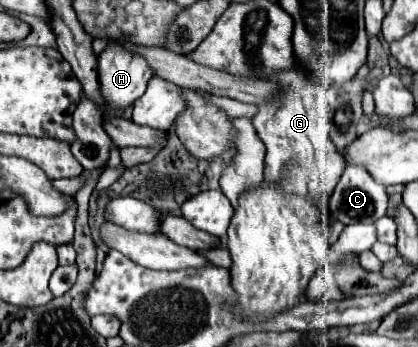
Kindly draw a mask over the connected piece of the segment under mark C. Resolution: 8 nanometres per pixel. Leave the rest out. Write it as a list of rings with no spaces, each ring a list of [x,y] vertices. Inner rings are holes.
[[[346,166],[332,198],[330,210],[342,224],[376,222],[386,214],[386,188],[376,184],[362,166]]]

